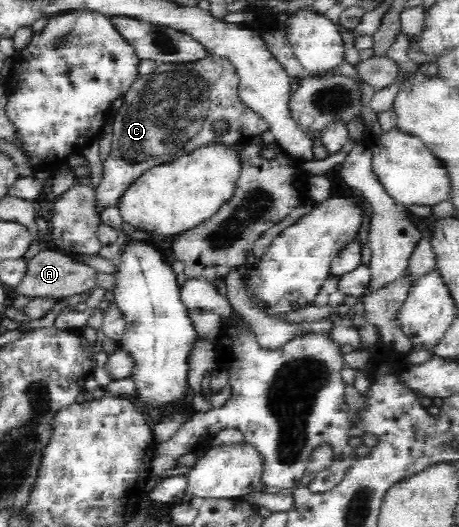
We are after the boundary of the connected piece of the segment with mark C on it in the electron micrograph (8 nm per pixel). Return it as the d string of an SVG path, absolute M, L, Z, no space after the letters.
M217 55L197 63L159 64L153 74L138 77L126 91L123 107L110 115L112 140L109 153L101 159L103 175L94 191L94 212L100 215L107 207L118 207L125 190L135 183L144 171L191 153L200 145L215 141L244 144L261 138L269 126L243 102L238 94L239 84L240 77L236 67L227 58Z

